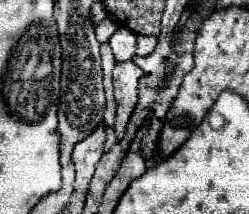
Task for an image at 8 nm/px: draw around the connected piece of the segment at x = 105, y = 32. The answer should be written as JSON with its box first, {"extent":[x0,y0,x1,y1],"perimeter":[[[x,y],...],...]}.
{"extent":[95,16,119,44],"perimeter":[[[107,16],[95,30],[97,30],[97,40],[99,40],[101,44],[105,44],[105,42],[109,42],[109,38],[119,30],[119,24],[117,24],[111,16]]]}

